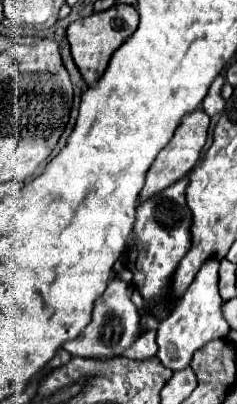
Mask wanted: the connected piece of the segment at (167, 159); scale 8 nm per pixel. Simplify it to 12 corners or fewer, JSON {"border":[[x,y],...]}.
{"border":[[204,109],[184,115],[158,153],[140,199],[160,193],[196,165],[208,137]]}

